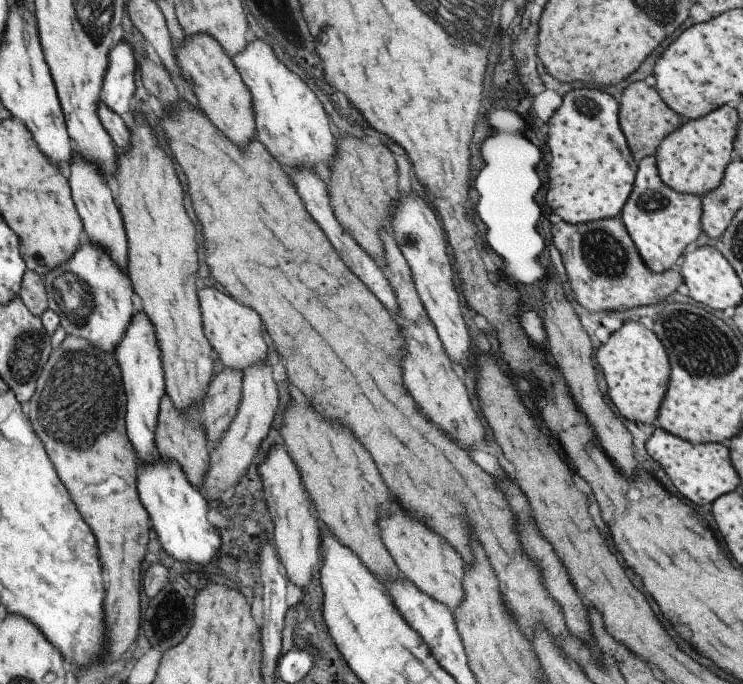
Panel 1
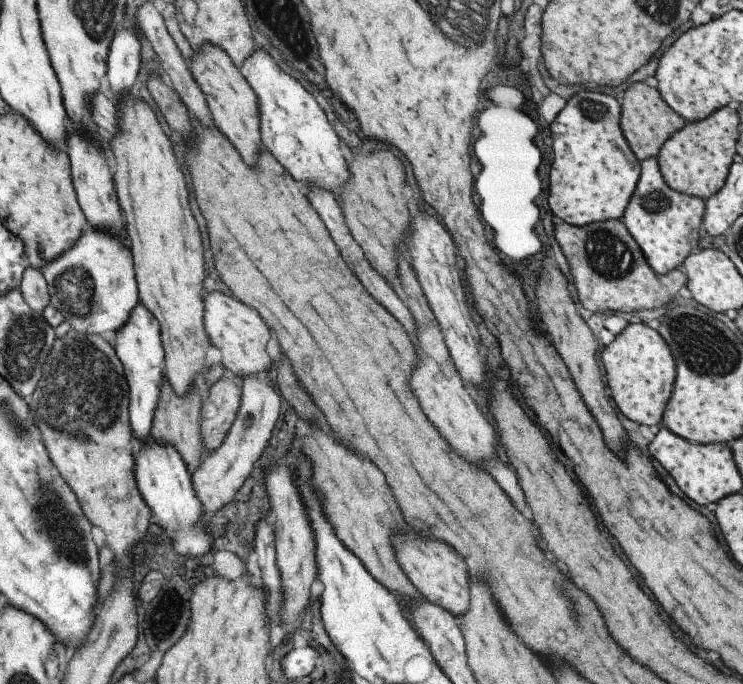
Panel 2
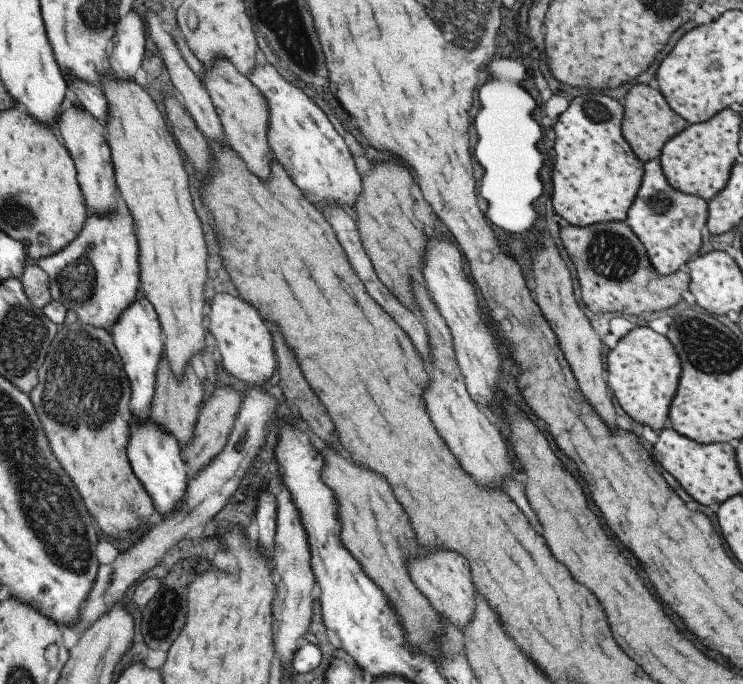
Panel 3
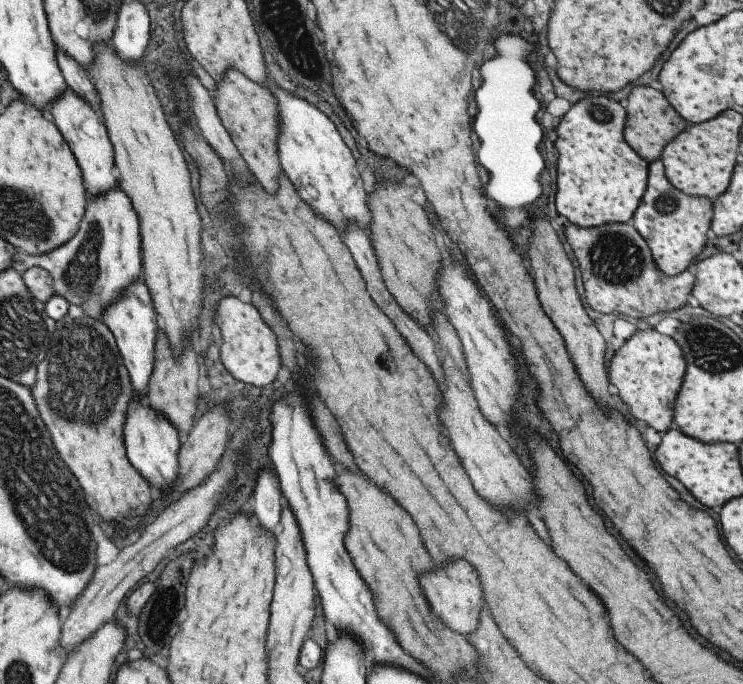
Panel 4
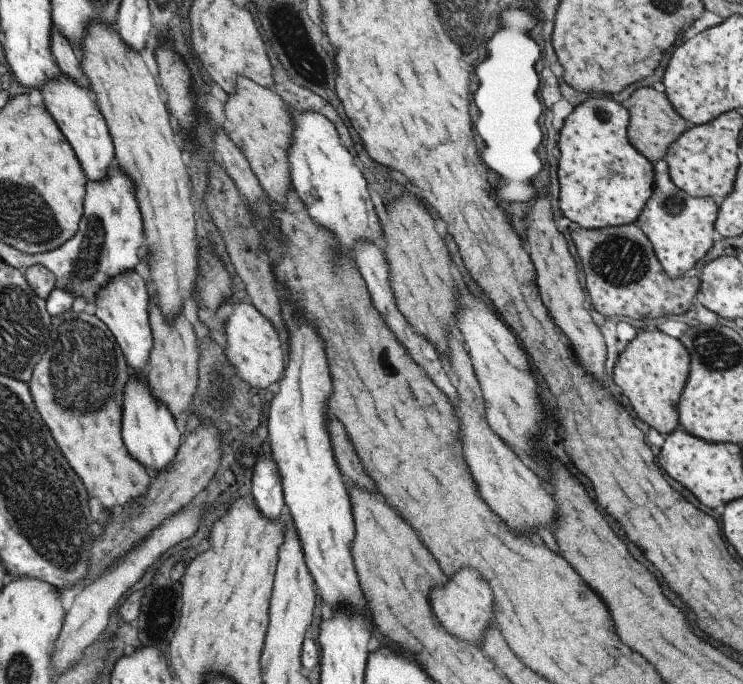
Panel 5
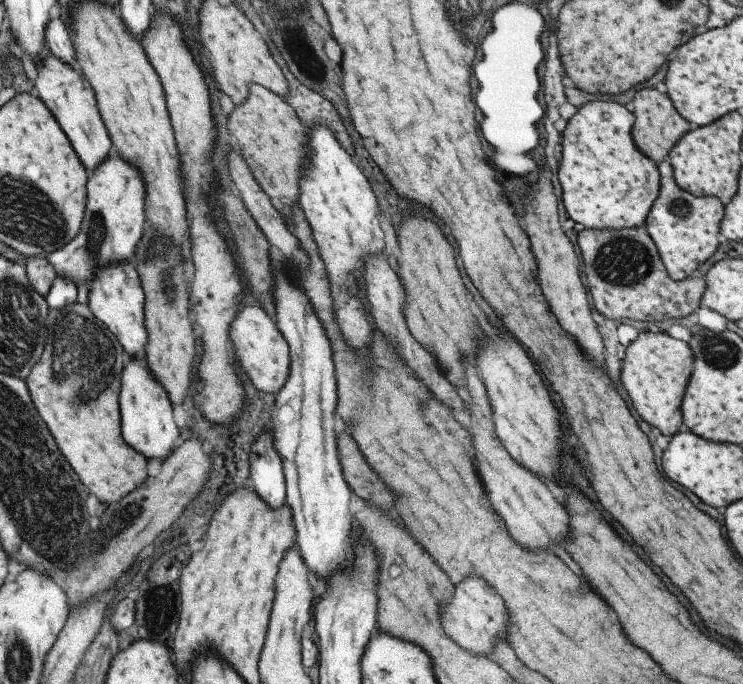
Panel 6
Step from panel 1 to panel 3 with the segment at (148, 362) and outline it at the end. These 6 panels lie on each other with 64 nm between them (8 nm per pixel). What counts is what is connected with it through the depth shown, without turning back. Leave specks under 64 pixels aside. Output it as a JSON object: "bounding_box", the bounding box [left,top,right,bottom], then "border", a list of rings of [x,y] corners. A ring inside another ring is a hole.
{"bounding_box":[109,286,164,422],"border":[[[139,286],[136,288],[134,301],[120,312],[119,317],[115,318],[109,332],[121,359],[124,373],[130,382],[128,405],[133,416],[133,422],[147,421],[149,420],[150,402],[154,394],[155,371],[164,350],[164,342],[158,316]]]}

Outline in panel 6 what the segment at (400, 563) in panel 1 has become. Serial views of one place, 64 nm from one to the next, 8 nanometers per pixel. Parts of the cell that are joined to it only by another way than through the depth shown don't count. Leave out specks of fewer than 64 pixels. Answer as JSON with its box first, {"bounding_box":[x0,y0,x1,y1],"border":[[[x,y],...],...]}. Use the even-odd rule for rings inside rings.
{"bounding_box":[440,578,507,657],"border":[[[465,578],[461,584],[455,586],[453,596],[440,607],[440,623],[442,629],[451,640],[455,641],[463,650],[478,657],[489,657],[496,641],[505,642],[505,626],[507,626],[507,612],[503,608],[503,600],[499,600],[497,592],[487,586],[481,578]]]}

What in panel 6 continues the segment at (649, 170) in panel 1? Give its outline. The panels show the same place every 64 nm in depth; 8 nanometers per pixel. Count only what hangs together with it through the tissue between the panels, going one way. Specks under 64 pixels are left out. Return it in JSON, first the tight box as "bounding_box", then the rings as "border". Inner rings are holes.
{"bounding_box":[643,159,725,281],"border":[[[668,159],[656,163],[656,168],[660,174],[658,195],[648,210],[643,227],[645,227],[647,234],[655,243],[666,273],[671,277],[671,280],[680,281],[696,273],[697,266],[703,264],[717,250],[717,244],[719,244],[717,232],[720,232],[719,223],[721,222],[725,205],[718,198],[696,197],[681,190],[674,180],[672,166]]]}

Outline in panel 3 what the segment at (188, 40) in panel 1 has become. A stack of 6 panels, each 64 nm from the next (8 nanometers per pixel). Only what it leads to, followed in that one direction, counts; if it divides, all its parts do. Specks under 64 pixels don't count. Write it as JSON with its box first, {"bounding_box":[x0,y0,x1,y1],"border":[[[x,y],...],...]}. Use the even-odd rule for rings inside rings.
{"bounding_box":[201,57,273,180],"border":[[[216,57],[212,66],[205,69],[201,82],[208,92],[229,146],[247,164],[251,174],[259,176],[259,180],[265,180],[269,176],[273,158],[266,139],[268,106],[264,96],[245,75],[239,74],[235,67],[222,57]]]}

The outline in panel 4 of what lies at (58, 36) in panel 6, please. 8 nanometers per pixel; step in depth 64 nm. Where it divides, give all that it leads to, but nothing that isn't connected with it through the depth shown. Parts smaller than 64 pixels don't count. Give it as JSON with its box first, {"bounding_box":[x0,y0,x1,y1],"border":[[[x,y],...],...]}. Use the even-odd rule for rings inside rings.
{"bounding_box":[54,50,99,110],"border":[[[55,50],[54,52],[66,88],[71,90],[73,94],[77,94],[79,100],[87,102],[87,106],[91,106],[91,110],[95,110],[93,108],[95,104],[99,108],[99,96],[97,96],[95,86],[89,80],[88,74],[83,68],[79,68],[79,64],[75,64],[75,60],[71,60],[65,52],[61,52],[61,50]]]}

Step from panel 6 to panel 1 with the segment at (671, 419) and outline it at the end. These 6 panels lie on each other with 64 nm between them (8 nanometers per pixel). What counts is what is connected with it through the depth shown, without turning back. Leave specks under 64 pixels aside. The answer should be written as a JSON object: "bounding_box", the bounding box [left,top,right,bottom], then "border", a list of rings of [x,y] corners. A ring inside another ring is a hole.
{"bounding_box":[595,321,670,424],"border":[[[640,321],[624,322],[610,335],[595,352],[602,372],[599,375],[602,388],[623,418],[634,423],[653,424],[670,375],[667,353],[655,333]]]}

